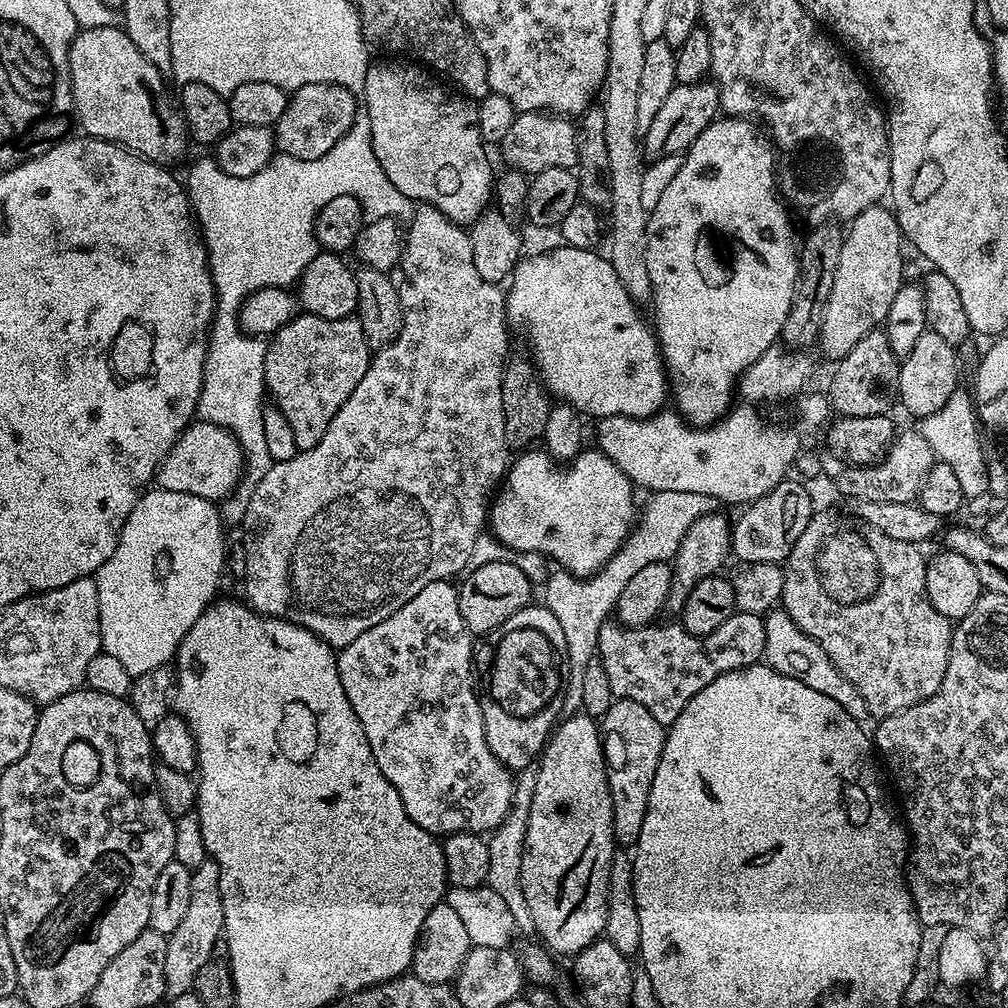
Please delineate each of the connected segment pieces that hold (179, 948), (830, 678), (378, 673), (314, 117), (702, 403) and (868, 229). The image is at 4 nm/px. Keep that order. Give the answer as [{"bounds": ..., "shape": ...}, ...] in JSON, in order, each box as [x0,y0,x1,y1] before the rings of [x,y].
[{"bounds":[164,858,224,997],"shape":[[[207,858],[197,868],[192,869],[190,878],[190,907],[182,917],[182,922],[170,933],[166,946],[166,970],[164,986],[169,997],[180,996],[193,991],[198,970],[213,959],[212,951],[222,940],[224,915],[222,914],[222,890],[220,889],[220,871],[215,860]]]},{"bounds":[763,610,869,722],"shape":[[[773,610],[764,616],[764,625],[766,626],[766,646],[764,647],[763,663],[768,667],[778,670],[778,674],[786,674],[786,678],[798,678],[798,682],[810,686],[810,690],[818,690],[818,694],[826,694],[826,698],[834,698],[850,718],[861,722],[869,719],[868,707],[862,699],[862,694],[858,694],[858,686],[850,682],[830,662],[826,650],[818,642],[814,642],[812,636],[807,636],[790,618],[790,614],[783,610]]]},{"bounds":[336,580,514,838],"shape":[[[435,580],[430,582],[430,586],[426,586],[426,590],[414,594],[414,598],[406,602],[406,606],[394,610],[390,618],[378,622],[378,626],[370,626],[366,634],[358,634],[358,638],[354,638],[350,646],[339,649],[336,657],[338,674],[342,678],[342,690],[346,690],[346,698],[350,698],[350,706],[354,706],[354,714],[358,714],[362,722],[362,730],[366,730],[366,742],[370,742],[370,750],[374,750],[374,762],[378,762],[378,770],[382,770],[390,786],[398,790],[398,798],[402,798],[402,806],[406,806],[406,814],[410,814],[410,818],[418,822],[422,830],[432,833],[437,838],[443,838],[454,832],[490,834],[508,817],[508,812],[512,809],[514,776],[502,762],[498,762],[498,758],[494,758],[486,742],[480,697],[474,684],[472,688],[472,664],[474,668],[472,640],[474,640],[473,633],[469,632],[466,622],[462,622],[460,593],[457,585],[447,580]]]},{"bounds":[274,84,358,160],"shape":[[[307,84],[289,95],[288,105],[274,125],[274,148],[289,160],[322,158],[348,133],[358,115],[358,96],[337,84]]]},{"bounds":[646,118,800,426],"shape":[[[718,118],[710,126],[706,126],[706,130],[702,130],[702,134],[698,134],[698,138],[693,144],[688,147],[687,152],[683,153],[684,161],[678,170],[678,174],[674,174],[674,178],[670,178],[670,186],[666,186],[665,193],[662,198],[658,198],[658,206],[654,206],[654,210],[648,217],[648,249],[646,250],[646,267],[650,269],[650,282],[652,283],[652,299],[650,301],[651,307],[656,307],[656,324],[654,320],[654,331],[657,335],[660,346],[661,355],[664,358],[664,366],[670,381],[670,396],[676,404],[674,404],[675,411],[679,412],[689,424],[693,426],[707,426],[715,424],[728,416],[730,409],[733,407],[732,392],[734,396],[734,389],[737,387],[738,381],[748,367],[754,362],[758,362],[758,358],[762,358],[762,354],[766,349],[773,347],[781,339],[784,324],[788,320],[788,316],[792,312],[792,305],[795,301],[800,282],[800,257],[798,255],[798,238],[796,240],[796,228],[792,225],[792,220],[788,217],[789,209],[786,207],[785,201],[782,199],[778,191],[778,156],[774,151],[774,144],[771,139],[760,137],[760,132],[755,128],[757,125],[748,118]]]},{"bounds":[819,203,906,358],"shape":[[[883,203],[872,204],[862,210],[862,214],[853,216],[850,225],[852,229],[847,229],[842,242],[837,273],[834,274],[834,290],[830,290],[830,302],[826,302],[820,327],[819,343],[828,347],[833,358],[854,350],[865,334],[877,331],[887,321],[890,302],[894,302],[894,294],[898,294],[900,285],[906,280],[905,245],[891,207]]]}]

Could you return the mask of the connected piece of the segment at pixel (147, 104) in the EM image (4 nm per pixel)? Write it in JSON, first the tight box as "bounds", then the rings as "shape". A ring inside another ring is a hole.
{"bounds":[68,26,190,166],"shape":[[[109,26],[107,28],[85,28],[77,31],[68,52],[68,65],[72,75],[72,99],[74,101],[74,116],[81,124],[83,131],[95,140],[109,140],[111,144],[119,144],[121,148],[143,156],[146,160],[154,160],[157,164],[172,166],[175,160],[184,156],[184,151],[190,145],[188,125],[179,107],[174,106],[174,100],[168,97],[168,88],[164,85],[165,73],[159,72],[130,42],[123,27]]]}

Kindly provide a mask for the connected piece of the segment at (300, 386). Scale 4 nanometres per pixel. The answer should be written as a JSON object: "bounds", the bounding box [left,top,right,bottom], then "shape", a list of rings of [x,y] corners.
{"bounds":[264,314,370,449],"shape":[[[311,314],[293,315],[288,323],[267,341],[268,352],[264,356],[264,386],[271,403],[282,410],[290,430],[294,434],[297,449],[313,448],[322,442],[330,418],[342,410],[342,402],[354,394],[354,386],[362,382],[368,369],[370,345],[362,330],[362,322],[355,315],[346,318],[322,318]]]}

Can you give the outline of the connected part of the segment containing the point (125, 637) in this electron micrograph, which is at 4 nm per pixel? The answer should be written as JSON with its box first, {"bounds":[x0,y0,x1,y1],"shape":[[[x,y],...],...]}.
{"bounds":[96,487,229,676],"shape":[[[153,487],[137,499],[128,521],[122,526],[114,554],[96,573],[98,614],[100,615],[100,647],[114,654],[133,676],[141,676],[155,668],[163,668],[175,657],[182,638],[198,622],[208,605],[217,599],[220,575],[226,572],[229,545],[224,545],[226,525],[219,507],[213,501],[194,498],[194,494],[178,494],[178,490]]]}

